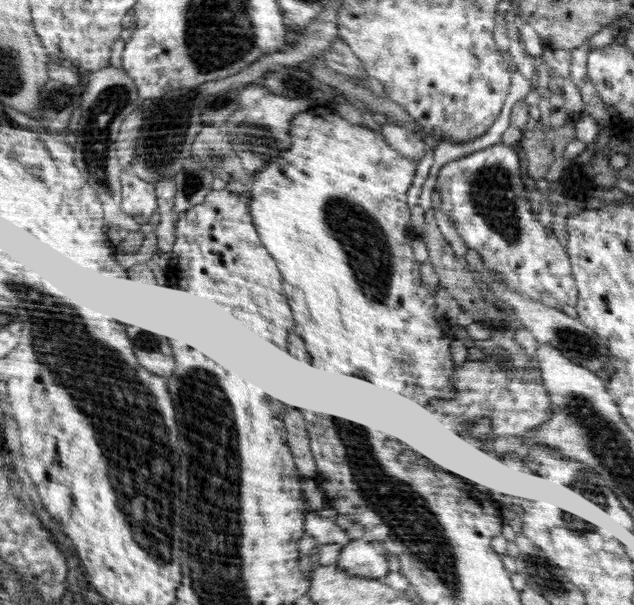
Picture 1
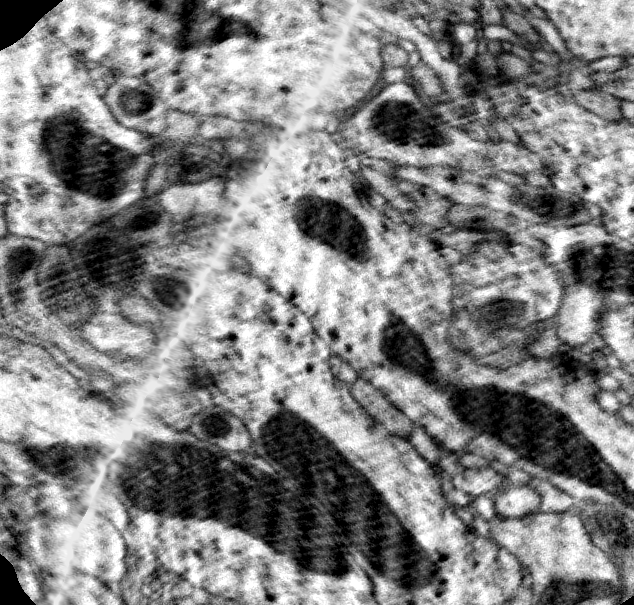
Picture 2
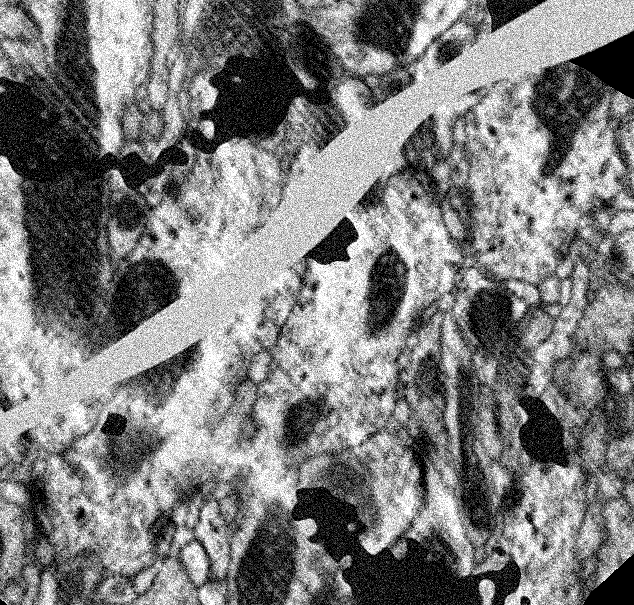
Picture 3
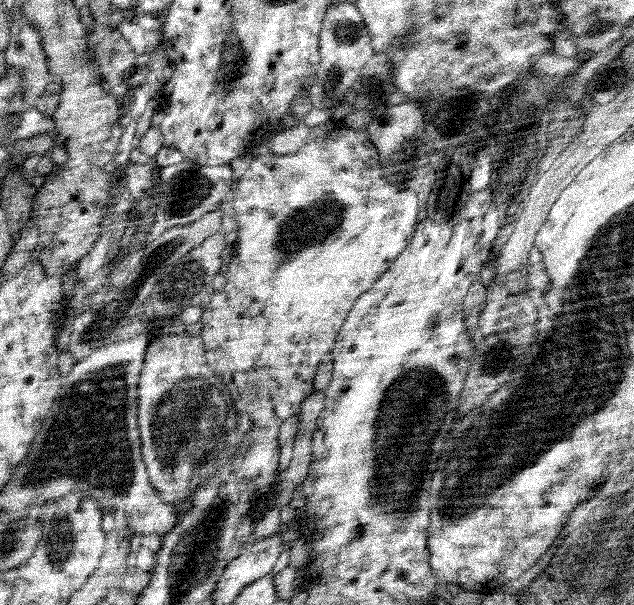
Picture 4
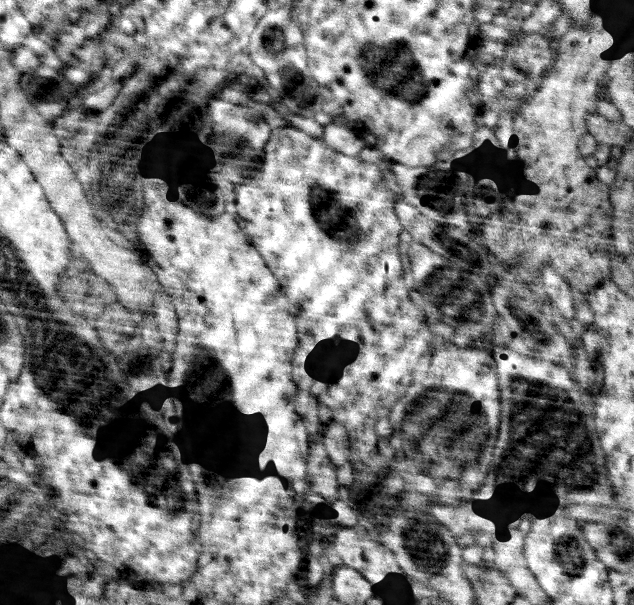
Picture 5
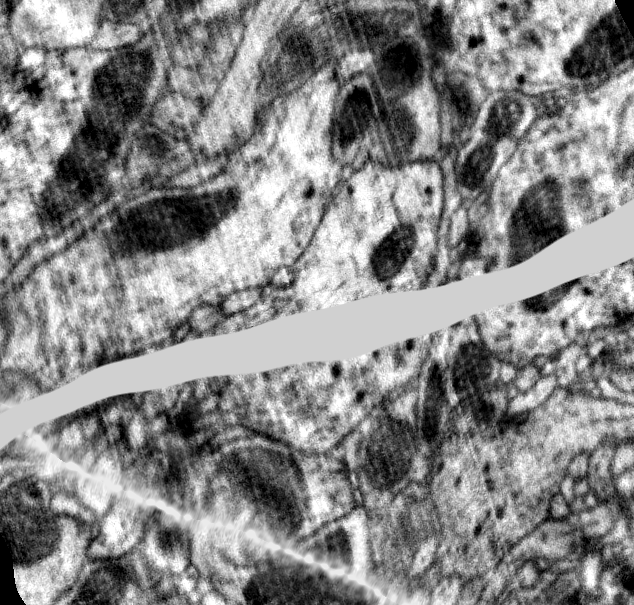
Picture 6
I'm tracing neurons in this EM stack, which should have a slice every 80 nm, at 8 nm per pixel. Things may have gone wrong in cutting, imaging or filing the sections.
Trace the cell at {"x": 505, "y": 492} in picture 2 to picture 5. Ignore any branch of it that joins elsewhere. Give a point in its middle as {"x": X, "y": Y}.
{"x": 351, "y": 588}

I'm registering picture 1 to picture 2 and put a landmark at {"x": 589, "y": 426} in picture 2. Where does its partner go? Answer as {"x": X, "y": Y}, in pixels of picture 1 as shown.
{"x": 464, "y": 546}

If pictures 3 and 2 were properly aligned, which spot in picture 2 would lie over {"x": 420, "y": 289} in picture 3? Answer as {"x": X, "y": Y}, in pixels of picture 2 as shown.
{"x": 334, "y": 185}

